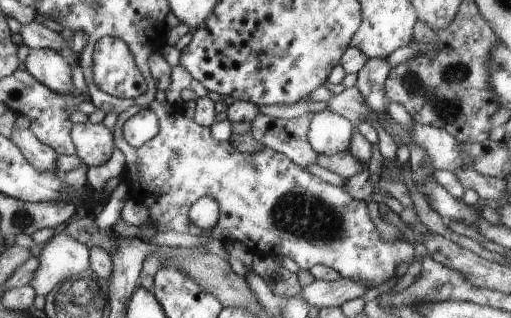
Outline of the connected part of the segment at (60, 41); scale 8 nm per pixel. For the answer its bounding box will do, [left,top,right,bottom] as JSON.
[19,21,69,51]

